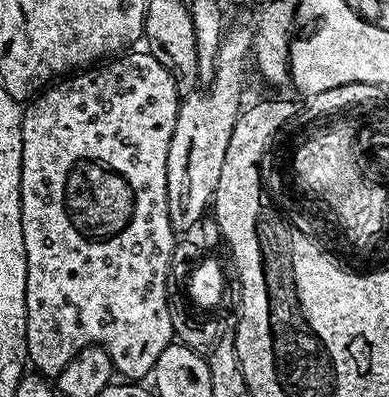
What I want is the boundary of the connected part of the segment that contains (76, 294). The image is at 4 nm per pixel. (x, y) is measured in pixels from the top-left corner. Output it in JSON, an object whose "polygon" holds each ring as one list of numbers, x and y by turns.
{"polygon":[[139,49,128,50,102,65,80,70,78,73,48,86,46,90,36,94,35,98,23,107,21,233,25,241,25,257,27,258,27,284,25,285,27,333,28,336,34,337,27,344,27,357,30,366,37,369,38,374,44,377,59,376,64,365,73,361,73,357,77,357,77,353,81,353,81,349,97,346,104,347,109,353,116,372,124,380,143,381,146,375,148,378,154,372,157,359,173,342,167,292,169,290,170,258,177,242,177,232,171,227,167,218,166,161,169,156,171,131,177,124,181,98,169,69,151,54,150,50,135,50]]}

